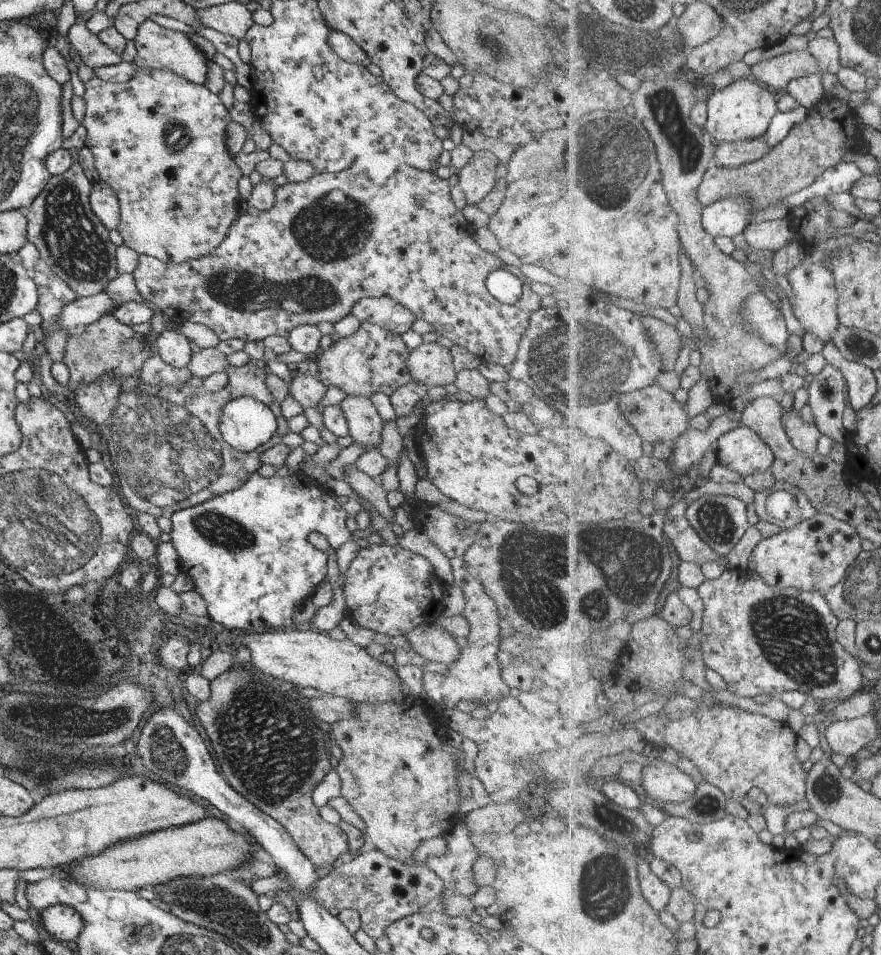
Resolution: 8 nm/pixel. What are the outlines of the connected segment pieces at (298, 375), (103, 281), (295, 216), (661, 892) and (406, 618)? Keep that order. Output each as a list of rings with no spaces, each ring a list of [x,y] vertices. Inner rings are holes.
[[[303,367],[292,374],[289,393],[302,409],[317,406],[326,390],[327,387],[319,382],[317,376],[311,376]]]
[[[78,147],[68,150],[71,166],[49,181],[31,205],[23,210],[26,240],[33,244],[41,259],[61,278],[77,297],[102,292],[118,273],[115,268],[115,246],[109,242],[108,231],[91,212],[88,197],[92,188],[77,161]]]
[[[381,148],[377,152],[369,150],[365,154],[359,154],[347,170],[337,173],[316,173],[304,182],[286,183],[282,186],[276,186],[273,192],[273,206],[269,210],[259,213],[249,211],[243,216],[236,217],[235,221],[231,222],[231,226],[227,228],[228,233],[225,234],[225,238],[219,242],[215,250],[211,254],[201,256],[201,258],[196,260],[172,264],[161,262],[154,257],[139,255],[137,266],[131,272],[139,296],[148,303],[155,305],[164,317],[173,322],[178,323],[184,320],[198,323],[211,330],[218,341],[236,338],[244,343],[257,342],[257,340],[263,341],[269,336],[287,337],[287,334],[297,326],[317,325],[319,322],[329,322],[333,325],[333,322],[337,322],[337,320],[349,315],[353,304],[361,298],[387,296],[400,306],[407,308],[416,319],[421,319],[431,324],[435,329],[435,333],[445,336],[454,345],[461,346],[470,354],[477,358],[482,358],[485,362],[494,363],[503,368],[510,368],[518,349],[518,342],[527,328],[531,312],[540,308],[545,301],[542,301],[537,294],[531,291],[533,282],[524,275],[521,276],[521,272],[513,270],[515,277],[519,276],[523,280],[522,297],[515,304],[499,305],[497,300],[485,289],[484,281],[493,270],[502,269],[504,264],[495,254],[484,252],[472,240],[472,228],[465,221],[462,213],[453,205],[447,181],[441,180],[433,172],[421,172],[421,170],[416,170],[411,168],[411,166],[393,168],[393,166],[399,166],[397,163],[399,158],[399,152],[393,154],[393,152],[385,152]],[[377,157],[385,157],[385,162],[379,164]]]
[[[643,856],[639,860],[639,883],[646,902],[657,912],[666,912],[672,896],[672,889],[664,884],[651,870],[650,863]]]
[[[385,543],[359,548],[355,558],[349,562],[344,577],[341,590],[345,596],[346,612],[349,613],[349,619],[353,618],[356,624],[362,628],[385,635],[389,640],[407,634],[415,626],[433,623],[435,618],[442,613],[442,602],[439,600],[437,591],[443,589],[439,580],[431,572],[429,562],[423,556],[413,554],[409,550],[387,546]]]

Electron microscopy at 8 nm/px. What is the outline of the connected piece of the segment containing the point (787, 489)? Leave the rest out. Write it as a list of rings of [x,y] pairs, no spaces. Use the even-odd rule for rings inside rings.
[[[777,481],[770,490],[755,494],[753,503],[760,521],[771,522],[782,529],[794,528],[818,513],[801,488],[785,482]]]

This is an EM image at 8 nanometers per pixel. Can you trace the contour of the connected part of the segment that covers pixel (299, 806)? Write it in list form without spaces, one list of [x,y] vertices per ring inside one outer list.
[[[244,668],[226,670],[209,682],[209,698],[197,702],[192,714],[205,741],[214,749],[219,762],[222,778],[239,796],[251,802],[255,808],[275,820],[292,840],[302,854],[315,866],[334,868],[341,862],[348,850],[346,834],[337,825],[325,823],[313,805],[311,794],[321,778],[331,769],[327,756],[331,743],[328,734],[320,729],[309,710],[300,703],[292,692],[282,693],[267,684],[253,682],[251,674]]]

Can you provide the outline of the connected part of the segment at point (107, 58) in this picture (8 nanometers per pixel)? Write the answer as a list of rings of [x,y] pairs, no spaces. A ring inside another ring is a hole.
[[[82,22],[74,23],[67,30],[67,40],[79,56],[81,63],[91,69],[121,62],[120,56],[101,44],[99,38],[91,34]]]

